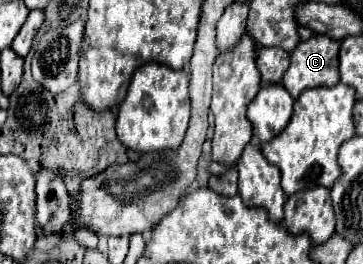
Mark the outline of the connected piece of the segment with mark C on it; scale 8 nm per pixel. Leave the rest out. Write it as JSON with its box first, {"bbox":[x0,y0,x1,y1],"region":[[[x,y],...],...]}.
{"bbox":[283,35,339,99],"region":[[[315,35],[301,41],[291,53],[291,65],[283,77],[283,87],[293,99],[301,95],[303,89],[319,85],[339,83],[339,43],[327,35]]]}

